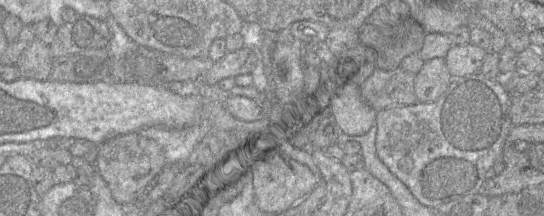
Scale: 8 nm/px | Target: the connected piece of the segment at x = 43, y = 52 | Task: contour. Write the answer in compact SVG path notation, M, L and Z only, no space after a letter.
M36 38L21 53L16 66L21 78L45 81L50 79L53 59L50 46Z

